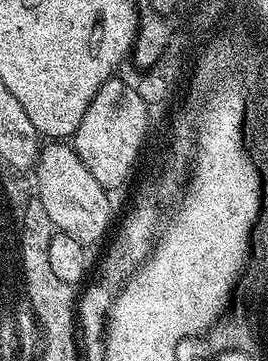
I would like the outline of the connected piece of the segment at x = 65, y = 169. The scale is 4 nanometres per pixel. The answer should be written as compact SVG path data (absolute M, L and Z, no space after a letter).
M45 143L40 146L37 155L35 174L37 173L36 200L47 207L47 215L51 215L54 230L79 239L82 245L92 247L101 236L108 234L110 194L97 182L95 175L83 167L83 159L69 143Z

